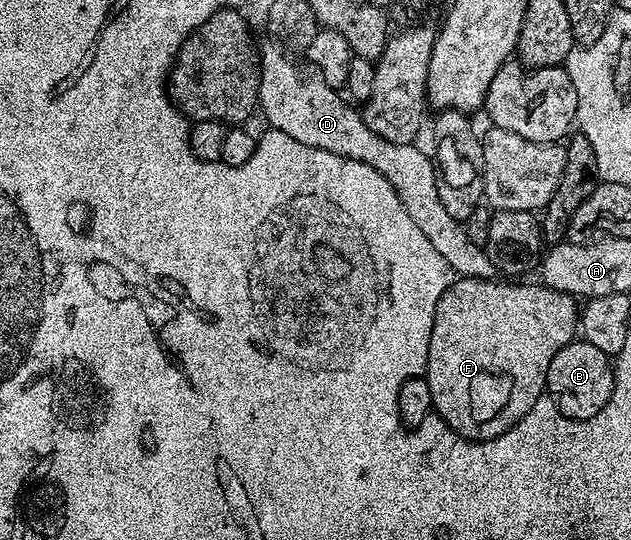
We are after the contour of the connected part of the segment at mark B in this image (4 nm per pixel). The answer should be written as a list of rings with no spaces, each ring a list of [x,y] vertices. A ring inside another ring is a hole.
[[[574,339],[569,345],[562,347],[562,351],[558,351],[558,355],[554,355],[554,359],[550,359],[550,367],[546,371],[548,380],[546,389],[552,400],[556,402],[560,412],[575,421],[585,421],[598,415],[598,411],[602,411],[602,407],[606,407],[606,403],[614,391],[615,378],[613,362],[606,354],[598,351],[598,347],[594,347],[594,343]]]

